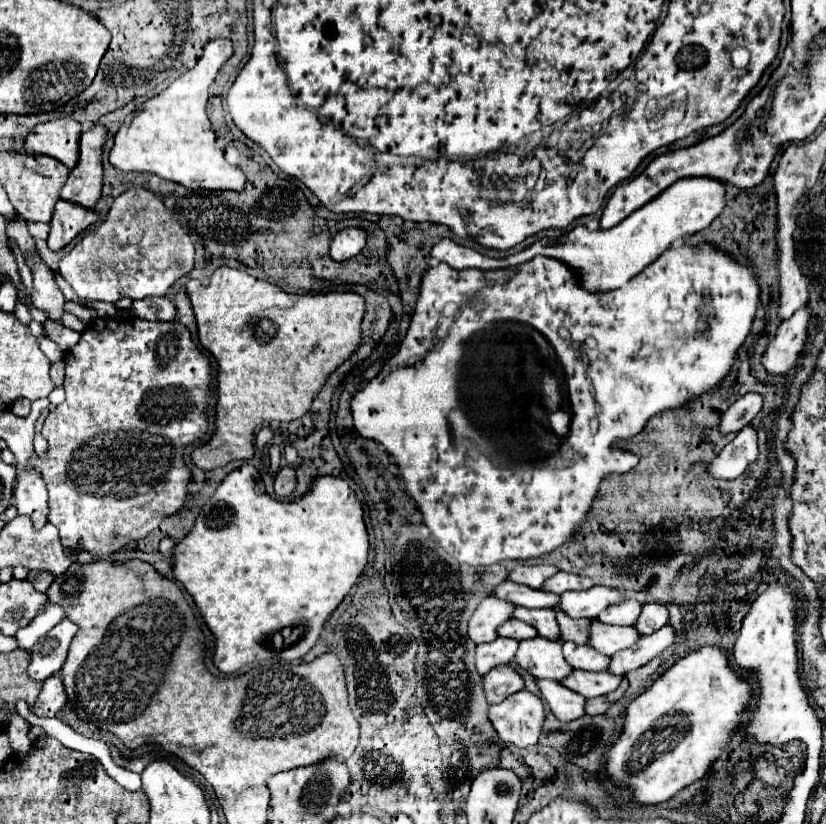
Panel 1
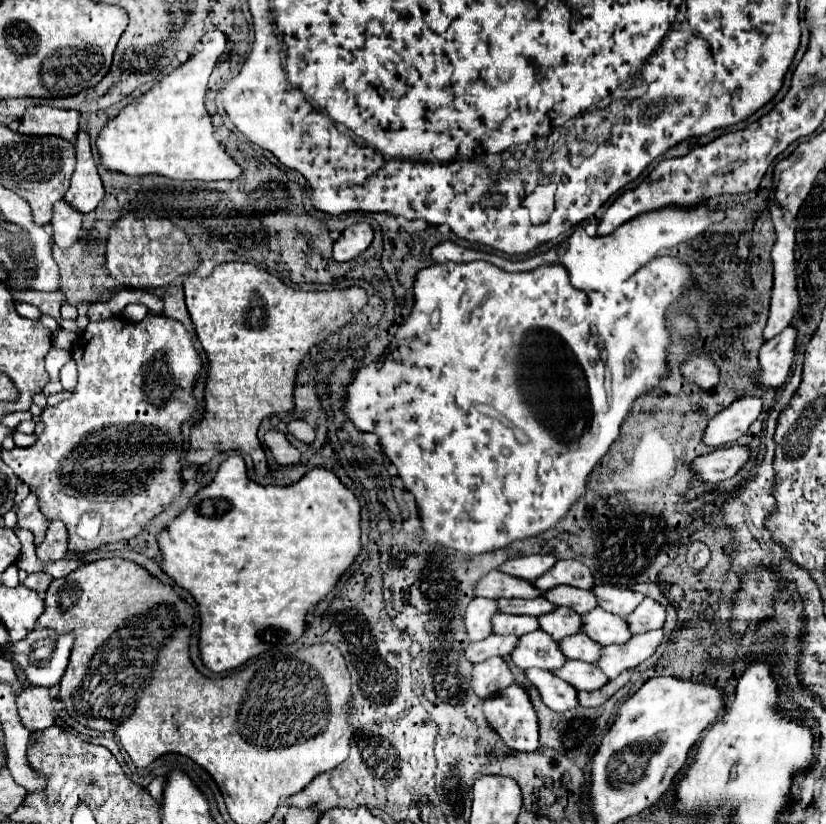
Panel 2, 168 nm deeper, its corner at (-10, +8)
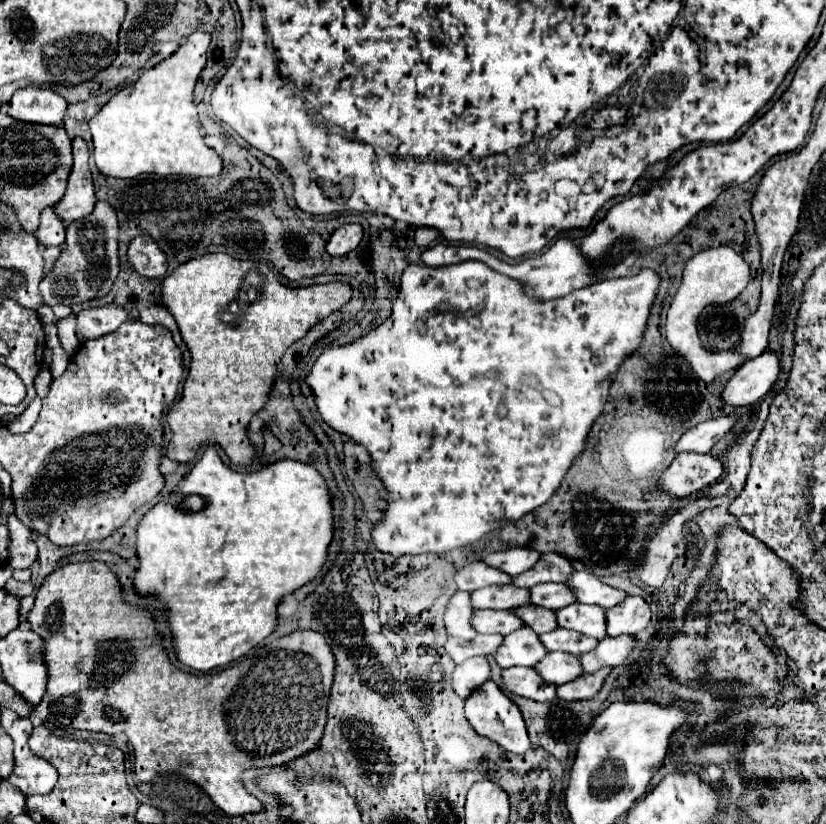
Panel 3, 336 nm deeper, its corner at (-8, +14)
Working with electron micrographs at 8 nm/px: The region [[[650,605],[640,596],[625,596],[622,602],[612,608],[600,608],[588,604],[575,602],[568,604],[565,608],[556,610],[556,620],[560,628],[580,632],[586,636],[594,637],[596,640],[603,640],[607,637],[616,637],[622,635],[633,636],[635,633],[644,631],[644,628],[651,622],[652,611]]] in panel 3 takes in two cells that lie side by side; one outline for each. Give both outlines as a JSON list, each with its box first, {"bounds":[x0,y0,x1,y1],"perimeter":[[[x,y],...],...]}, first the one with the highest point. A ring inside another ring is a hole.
[{"bounds":[605,596,651,637],"perimeter":[[[625,596],[615,607],[605,609],[607,637],[633,636],[651,622],[650,605],[640,596]]]},{"bounds":[555,602,607,641],"perimeter":[[[575,602],[556,610],[555,615],[560,628],[580,632],[599,641],[607,638],[605,609],[600,606]]]}]

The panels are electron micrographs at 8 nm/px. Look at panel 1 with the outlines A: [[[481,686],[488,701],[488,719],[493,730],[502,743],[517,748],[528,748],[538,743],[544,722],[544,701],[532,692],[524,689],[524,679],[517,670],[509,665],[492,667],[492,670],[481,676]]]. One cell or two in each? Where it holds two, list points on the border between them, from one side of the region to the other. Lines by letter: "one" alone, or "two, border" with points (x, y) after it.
A: two, border (523, 689), (511, 693), (498, 703), (489, 705)

